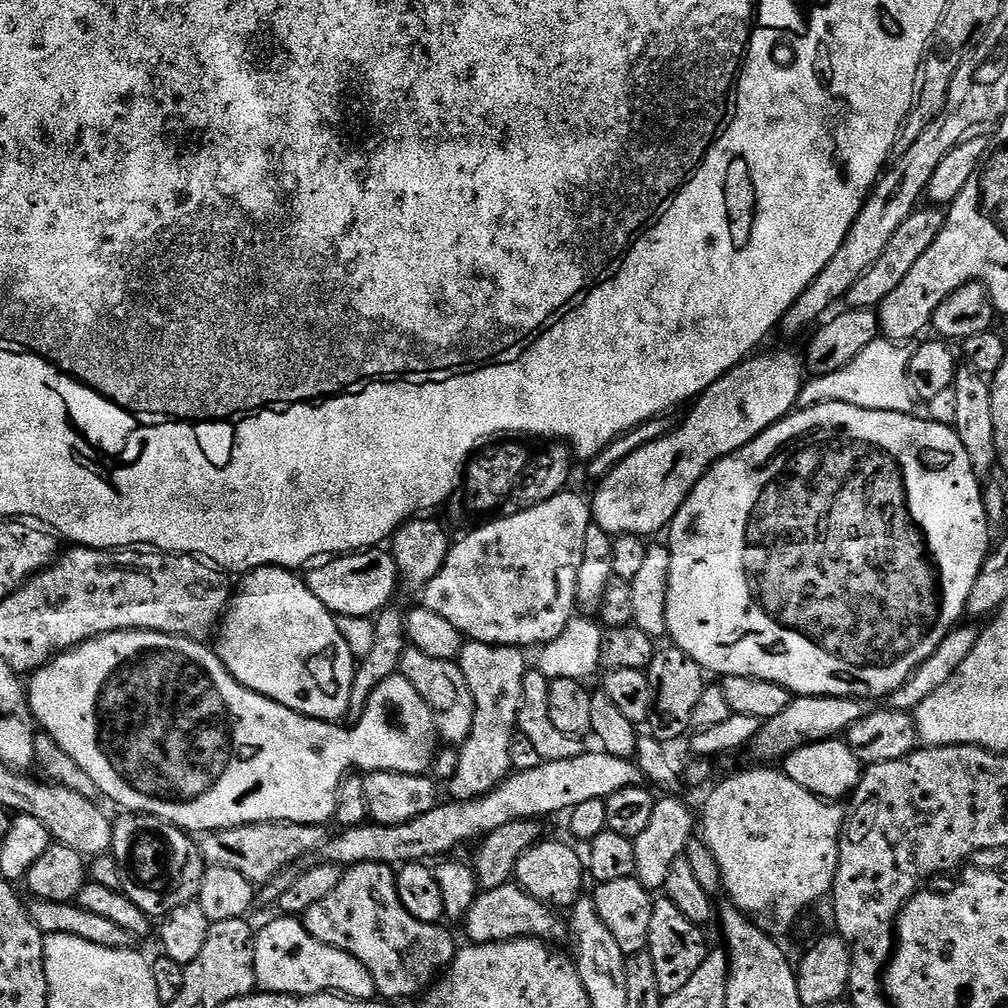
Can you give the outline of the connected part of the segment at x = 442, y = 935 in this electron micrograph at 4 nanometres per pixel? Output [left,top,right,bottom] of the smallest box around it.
[302,864,458,1002]

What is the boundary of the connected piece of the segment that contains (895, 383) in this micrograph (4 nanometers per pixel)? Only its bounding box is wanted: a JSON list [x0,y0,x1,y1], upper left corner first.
[798,338,917,412]

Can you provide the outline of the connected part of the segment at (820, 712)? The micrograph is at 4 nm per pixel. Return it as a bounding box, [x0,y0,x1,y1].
[750,696,869,762]

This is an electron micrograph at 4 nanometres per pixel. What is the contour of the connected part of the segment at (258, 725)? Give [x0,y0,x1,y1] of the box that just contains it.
[27,632,438,834]

